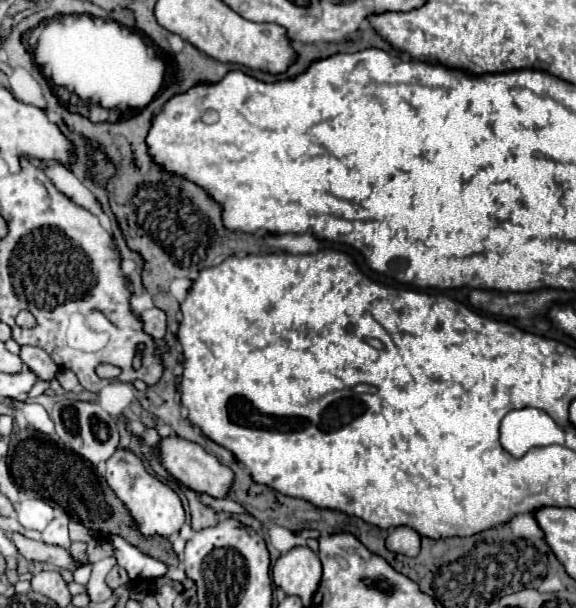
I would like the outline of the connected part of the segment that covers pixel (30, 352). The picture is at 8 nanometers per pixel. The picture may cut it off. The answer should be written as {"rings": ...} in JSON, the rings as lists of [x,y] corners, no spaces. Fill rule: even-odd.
{"rings":[[[21,347],[21,355],[19,357],[27,363],[27,367],[31,371],[37,373],[39,379],[55,379],[57,371],[59,371],[55,361],[41,347]]]}

